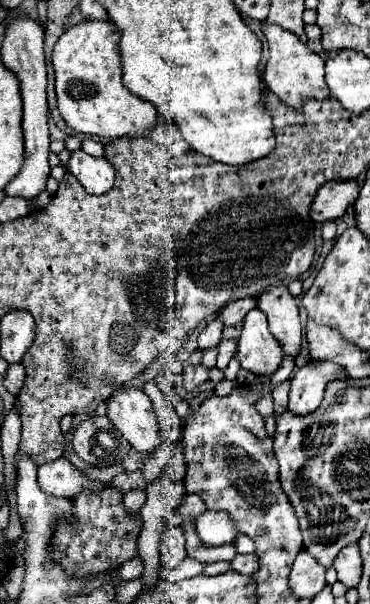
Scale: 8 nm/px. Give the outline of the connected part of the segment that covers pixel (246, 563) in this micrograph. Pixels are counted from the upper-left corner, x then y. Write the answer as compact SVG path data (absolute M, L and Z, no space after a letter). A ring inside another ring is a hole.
M237 554L233 560L231 560L231 570L233 572L239 572L239 574L253 574L259 566L259 558L255 554Z

